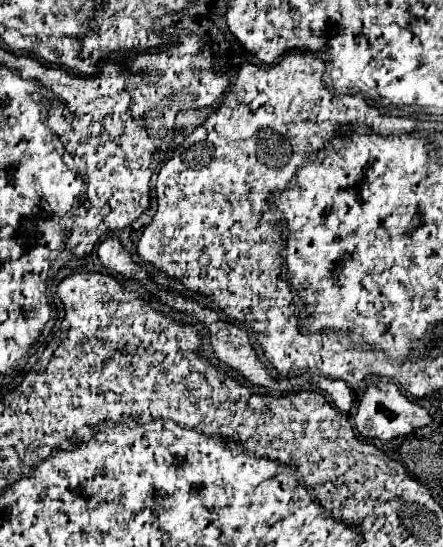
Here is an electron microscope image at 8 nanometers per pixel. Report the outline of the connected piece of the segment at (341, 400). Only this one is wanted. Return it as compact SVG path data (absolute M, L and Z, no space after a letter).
M325 378L323 380L325 384L325 392L333 398L333 404L341 410L341 412L349 412L349 408L351 408L351 404L353 404L353 396L351 396L351 388L345 384L345 382L341 382L341 380L329 380L329 378Z

